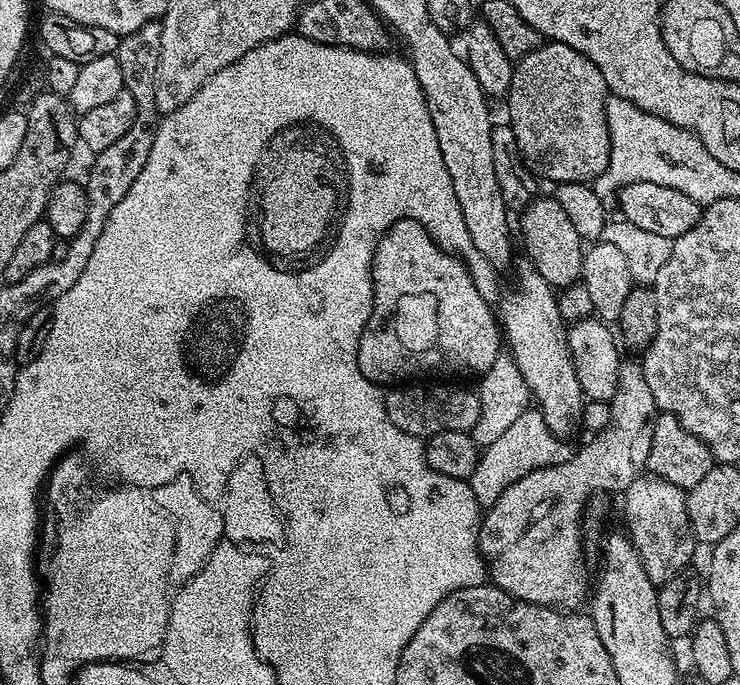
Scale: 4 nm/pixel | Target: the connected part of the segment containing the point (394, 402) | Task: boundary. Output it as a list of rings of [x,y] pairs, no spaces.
[[[408,382],[403,386],[392,386],[387,389],[383,402],[389,424],[398,426],[398,430],[406,434],[421,438],[439,432],[471,433],[478,417],[474,411],[473,393],[468,393],[464,388],[451,388],[448,384],[424,383],[428,382]]]

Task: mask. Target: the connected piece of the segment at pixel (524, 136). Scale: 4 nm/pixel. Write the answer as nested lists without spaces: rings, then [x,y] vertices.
[[[541,43],[540,47],[530,54],[515,61],[510,90],[506,97],[506,120],[514,130],[514,138],[523,163],[527,167],[529,164],[538,175],[552,180],[553,185],[595,181],[610,162],[610,134],[606,118],[609,95],[606,78],[602,78],[602,70],[598,70],[598,66],[590,62],[590,58],[565,44]]]

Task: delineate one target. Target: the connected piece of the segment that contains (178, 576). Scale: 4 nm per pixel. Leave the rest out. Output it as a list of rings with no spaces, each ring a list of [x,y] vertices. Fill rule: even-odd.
[[[179,476],[157,488],[149,488],[150,498],[170,518],[174,526],[176,548],[172,552],[172,561],[168,571],[169,585],[187,585],[204,569],[212,552],[224,540],[224,514],[213,501],[203,500],[196,485],[188,476]]]

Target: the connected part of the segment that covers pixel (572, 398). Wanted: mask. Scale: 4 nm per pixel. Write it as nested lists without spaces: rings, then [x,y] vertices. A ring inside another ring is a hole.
[[[521,259],[521,264],[518,264],[515,265],[516,289],[503,297],[504,309],[498,312],[506,337],[506,348],[517,363],[546,426],[557,440],[567,442],[571,436],[581,435],[586,397],[580,389],[576,367],[572,365],[566,322],[560,317],[560,308],[556,304],[557,293],[548,285],[546,278],[538,274],[528,259]]]

